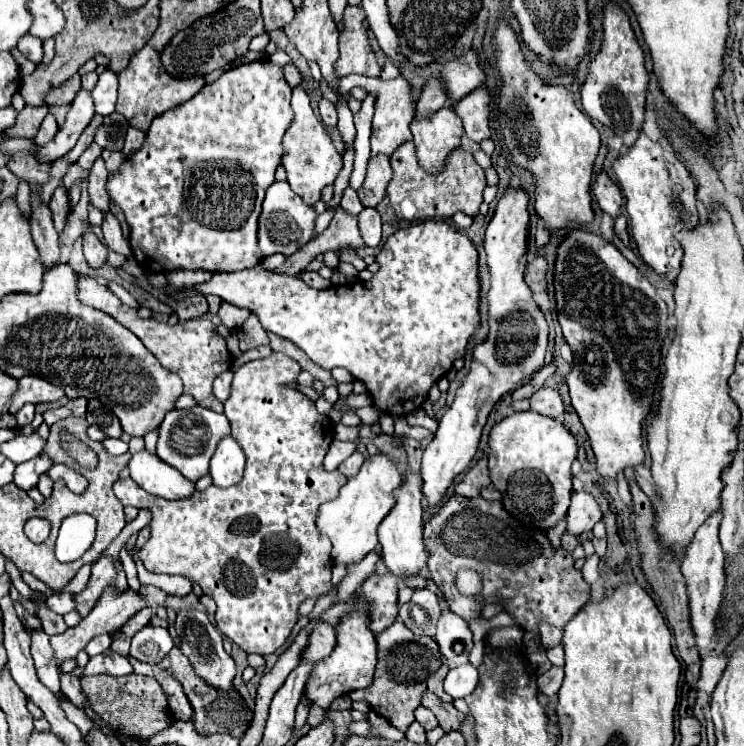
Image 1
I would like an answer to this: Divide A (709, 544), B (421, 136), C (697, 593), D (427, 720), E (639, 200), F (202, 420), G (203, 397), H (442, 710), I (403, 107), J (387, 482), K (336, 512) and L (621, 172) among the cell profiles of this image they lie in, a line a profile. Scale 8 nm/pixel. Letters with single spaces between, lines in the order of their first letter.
A C
B
D
E L
F
G
H
I
J K

